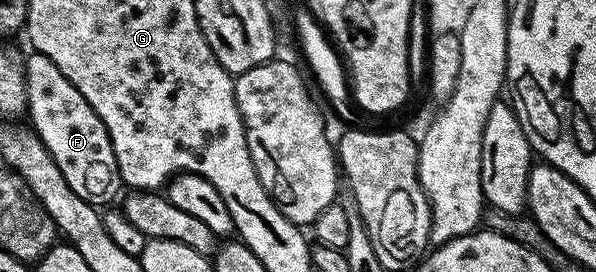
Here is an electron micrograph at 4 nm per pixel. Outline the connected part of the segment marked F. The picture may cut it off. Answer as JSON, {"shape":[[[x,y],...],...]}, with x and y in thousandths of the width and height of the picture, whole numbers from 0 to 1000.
{"shape":[[[62,191],[52,202],[42,217],[44,386],[57,489],[87,574],[94,618],[101,618],[107,662],[114,662],[114,691],[121,691],[134,735],[166,765],[183,761],[183,743],[200,724],[198,699],[206,695],[206,676],[188,515],[168,426],[161,426],[154,382],[134,353],[131,327],[81,206]]]}

